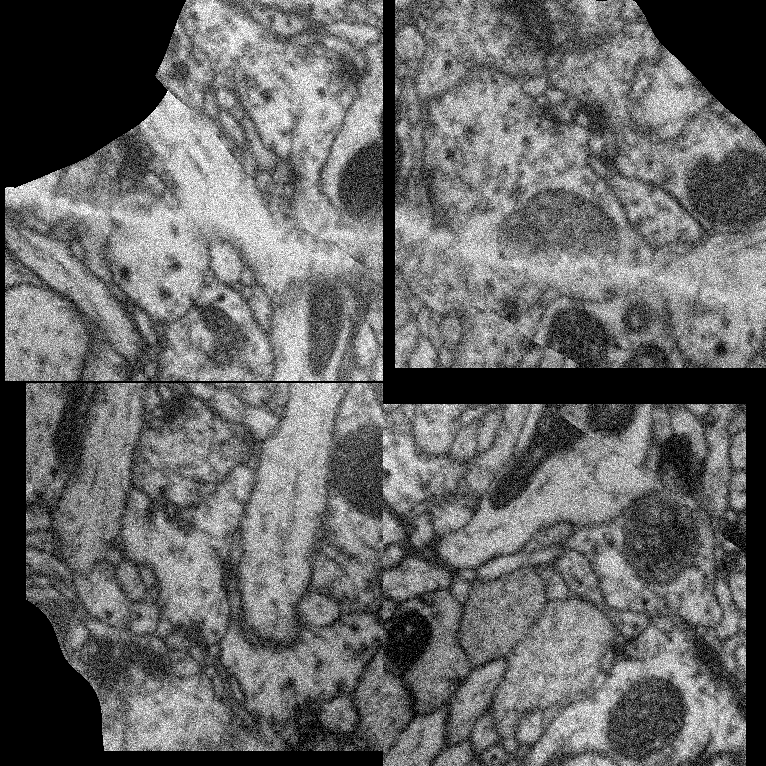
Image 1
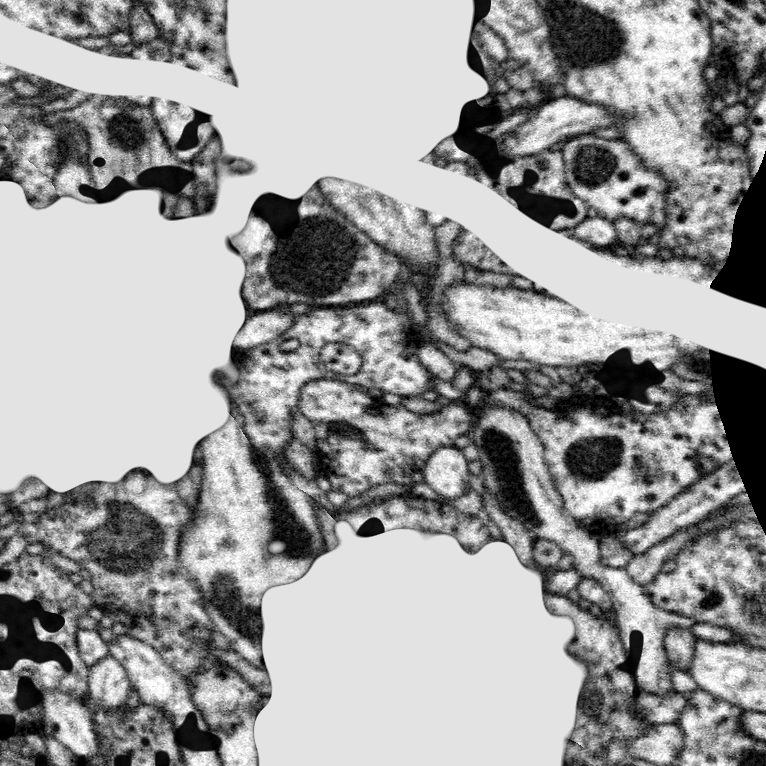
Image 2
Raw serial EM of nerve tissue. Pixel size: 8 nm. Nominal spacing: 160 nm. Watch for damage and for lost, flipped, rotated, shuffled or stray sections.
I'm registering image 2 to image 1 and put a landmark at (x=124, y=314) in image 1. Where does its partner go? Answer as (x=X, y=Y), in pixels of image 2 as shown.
(x=606, y=126)

